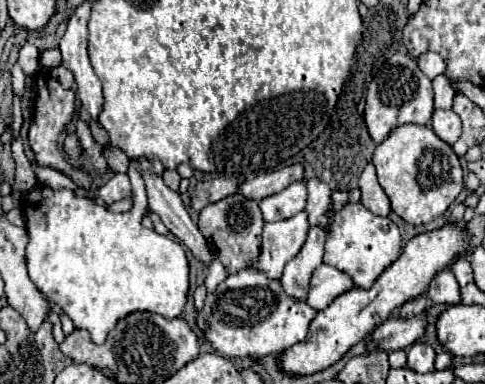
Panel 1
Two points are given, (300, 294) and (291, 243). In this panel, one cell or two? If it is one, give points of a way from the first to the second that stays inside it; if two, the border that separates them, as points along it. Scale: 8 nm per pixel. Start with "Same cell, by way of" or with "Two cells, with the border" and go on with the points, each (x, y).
Two cells, with the border (280, 279), (283, 275), (284, 267), (299, 254), (299, 250), (307, 241), (310, 227)

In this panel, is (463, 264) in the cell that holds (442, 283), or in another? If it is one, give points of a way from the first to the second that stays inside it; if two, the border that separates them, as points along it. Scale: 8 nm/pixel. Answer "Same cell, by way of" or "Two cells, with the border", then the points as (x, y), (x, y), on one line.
Two cells, with the border (450, 268), (453, 271), (453, 274), (455, 275), (455, 278), (457, 279), (457, 282), (459, 283), (460, 287)

